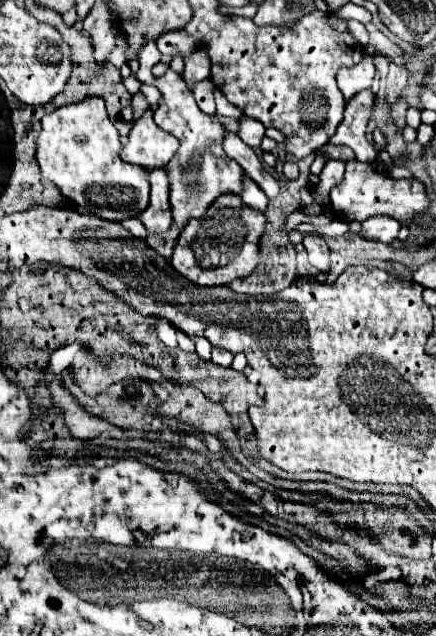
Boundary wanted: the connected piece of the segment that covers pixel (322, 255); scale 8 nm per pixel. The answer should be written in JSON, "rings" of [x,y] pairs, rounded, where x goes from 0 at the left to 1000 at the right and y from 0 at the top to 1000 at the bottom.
{"rings":[[[697,369],[697,388],[706,395],[706,407],[711,414],[739,426],[739,429],[752,429],[752,420],[757,420],[757,407],[752,407],[752,385],[748,379],[734,373],[734,369]]]}

